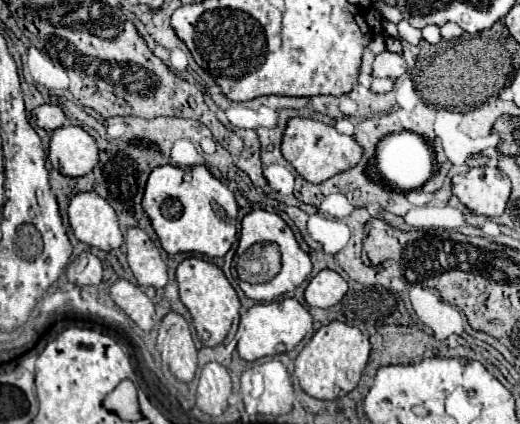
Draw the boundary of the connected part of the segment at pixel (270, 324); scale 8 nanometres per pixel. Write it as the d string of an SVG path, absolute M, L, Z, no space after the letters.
M282 299L282 303L280 301L258 303L240 317L236 351L244 361L274 357L292 351L310 333L312 333L312 315L296 299Z

